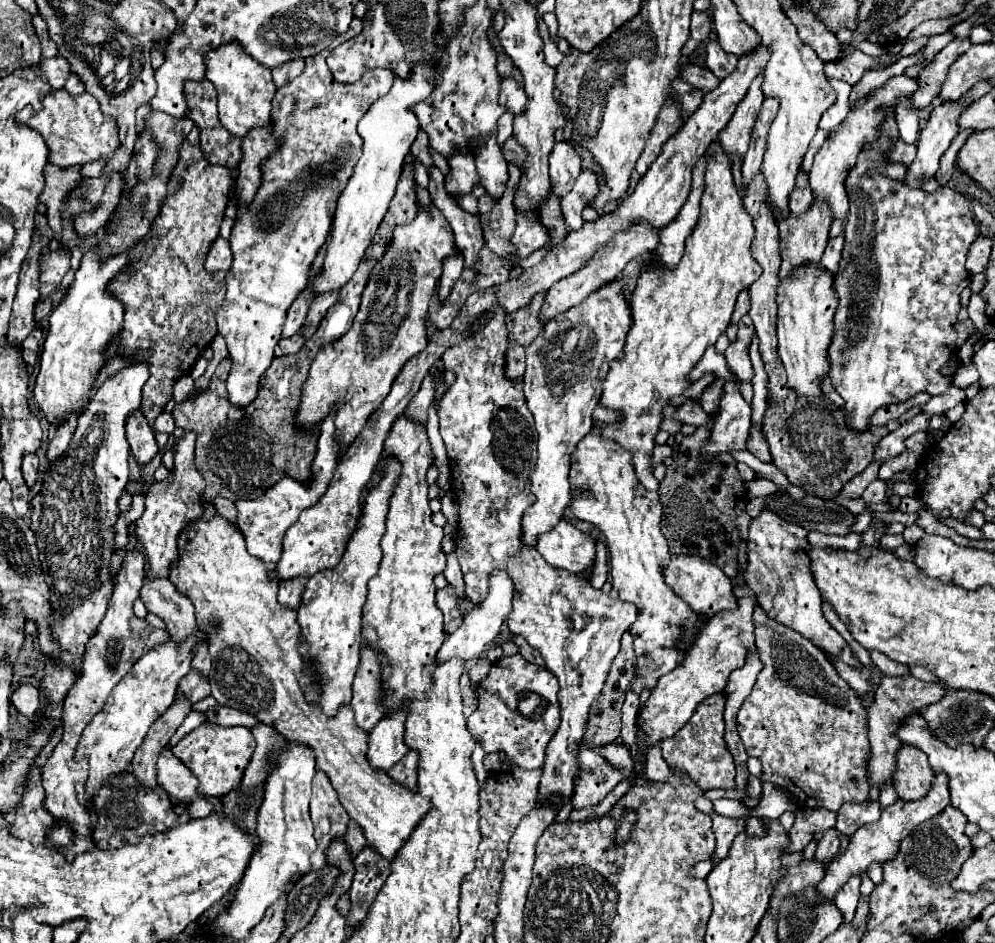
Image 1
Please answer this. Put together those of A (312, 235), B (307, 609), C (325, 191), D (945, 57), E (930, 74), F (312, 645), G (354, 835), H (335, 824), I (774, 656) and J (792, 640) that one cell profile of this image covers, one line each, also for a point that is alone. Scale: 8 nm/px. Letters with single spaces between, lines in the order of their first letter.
A C
B F
D E
G
H
I J

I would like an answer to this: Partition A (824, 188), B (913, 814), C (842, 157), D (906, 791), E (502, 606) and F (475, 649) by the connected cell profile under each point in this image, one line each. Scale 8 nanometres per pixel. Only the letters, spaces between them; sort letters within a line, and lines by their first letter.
A C
B
D
E F

